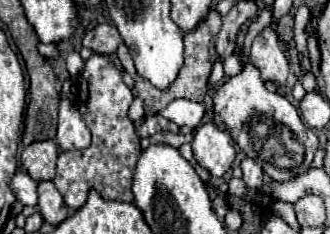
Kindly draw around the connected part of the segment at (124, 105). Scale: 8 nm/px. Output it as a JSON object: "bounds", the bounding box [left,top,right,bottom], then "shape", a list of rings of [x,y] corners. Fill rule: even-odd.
{"bounds":[53,24,141,212],"shape":[[[99,24],[97,28],[89,30],[83,38],[83,46],[91,48],[93,56],[85,62],[85,68],[77,80],[77,88],[79,88],[77,96],[79,96],[81,116],[93,134],[93,142],[85,150],[61,152],[57,158],[57,176],[53,180],[71,212],[77,212],[81,206],[85,206],[89,190],[97,190],[105,200],[133,202],[131,178],[141,148],[133,122],[127,118],[127,110],[133,102],[133,94],[123,82],[121,70],[109,60],[109,54],[113,54],[119,44],[121,44],[121,36],[117,28],[111,24]]]}

